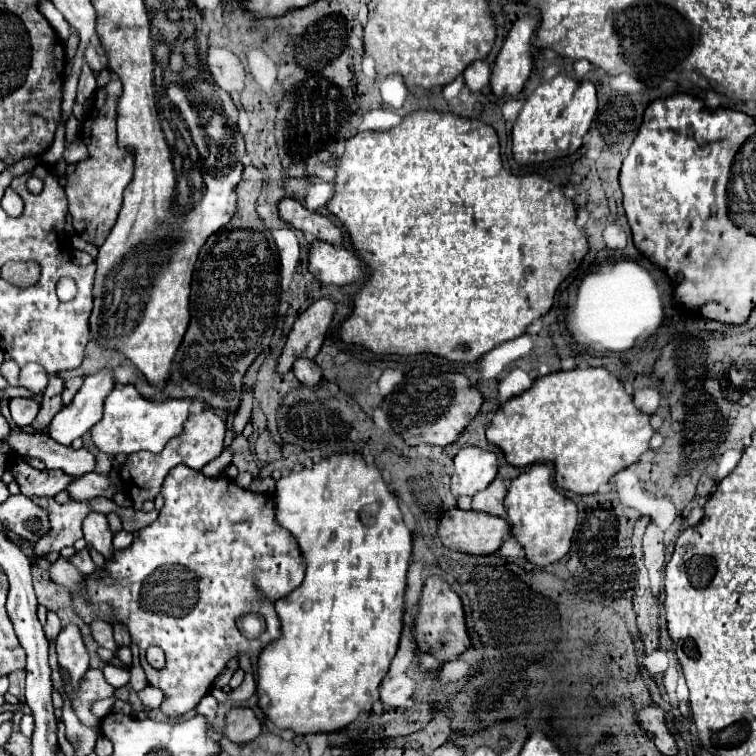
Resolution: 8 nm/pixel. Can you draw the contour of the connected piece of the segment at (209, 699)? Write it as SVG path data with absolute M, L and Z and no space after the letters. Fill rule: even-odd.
M208 693L201 699L196 710L198 713L205 715L208 723L211 723L212 718L216 716L217 707L218 702Z

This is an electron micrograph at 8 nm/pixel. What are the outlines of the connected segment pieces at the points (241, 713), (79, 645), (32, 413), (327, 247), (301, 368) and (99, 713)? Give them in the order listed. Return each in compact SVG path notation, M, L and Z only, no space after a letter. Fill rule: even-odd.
M232 707L224 719L224 735L232 743L250 743L258 737L260 721L248 707Z
M68 625L60 631L60 635L56 637L56 653L58 663L68 669L72 681L80 681L88 671L88 653L76 625Z
M26 397L10 399L10 415L14 423L20 427L30 425L36 419L38 411L40 411L40 403L36 399L26 399Z
M324 241L312 243L308 271L326 285L350 285L364 279L364 265L354 251Z
M298 359L292 371L304 387L316 387L322 381L322 371L312 359Z
M108 697L108 699L102 699L102 701L98 701L96 705L92 705L92 713L96 715L96 717L104 717L106 713L110 713L110 709L112 709L112 705L114 705L114 697Z

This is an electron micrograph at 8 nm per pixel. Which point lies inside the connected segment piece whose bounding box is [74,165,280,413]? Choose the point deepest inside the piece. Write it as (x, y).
(236, 288)

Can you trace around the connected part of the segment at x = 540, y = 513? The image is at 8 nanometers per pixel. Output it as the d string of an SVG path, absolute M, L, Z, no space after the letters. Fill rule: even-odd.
M534 465L530 471L520 473L508 489L504 499L510 523L510 535L522 545L526 559L534 565L550 565L560 561L572 545L576 529L576 505L558 493L550 481L550 469L546 465Z

